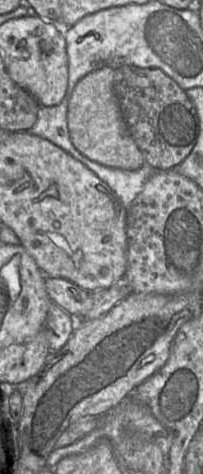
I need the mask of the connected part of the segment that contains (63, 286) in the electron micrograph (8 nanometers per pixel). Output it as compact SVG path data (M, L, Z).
M45 277L45 288L52 302L75 319L84 318L91 307L90 293L67 279Z

